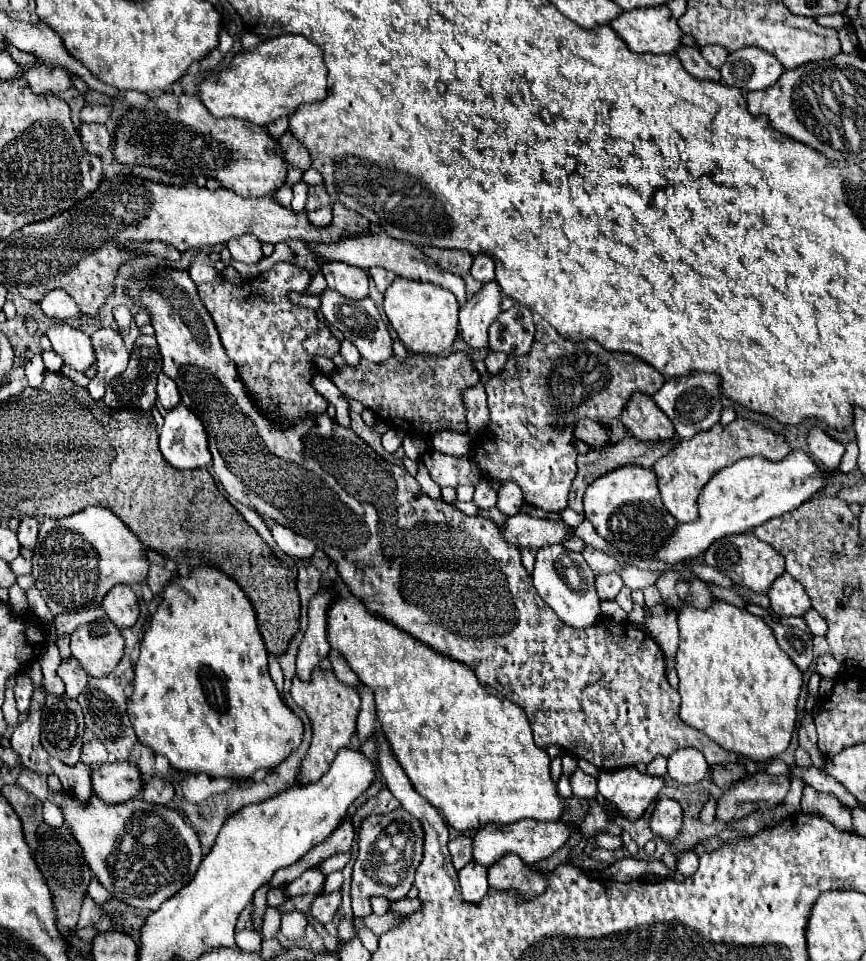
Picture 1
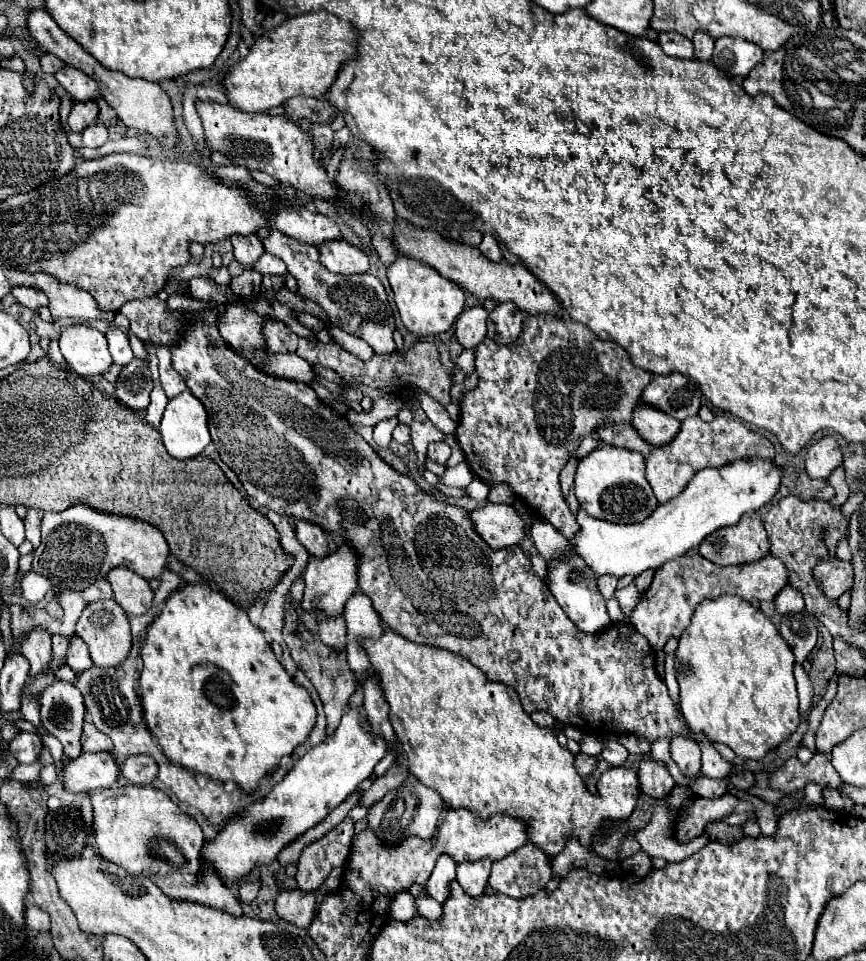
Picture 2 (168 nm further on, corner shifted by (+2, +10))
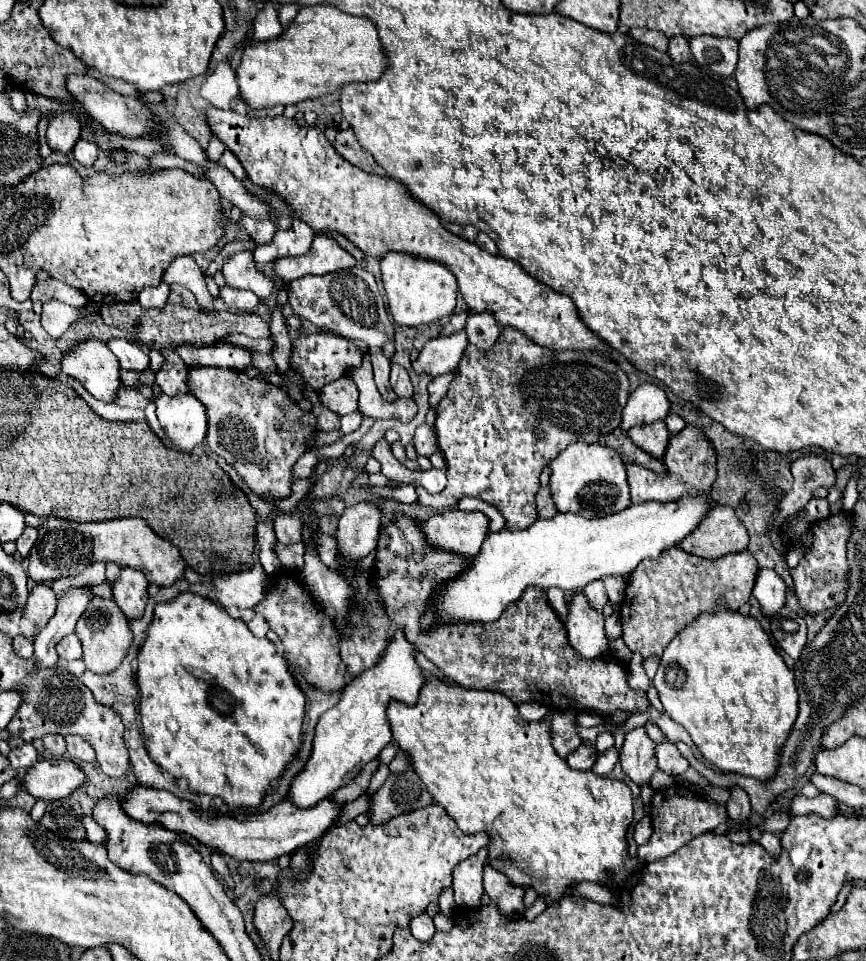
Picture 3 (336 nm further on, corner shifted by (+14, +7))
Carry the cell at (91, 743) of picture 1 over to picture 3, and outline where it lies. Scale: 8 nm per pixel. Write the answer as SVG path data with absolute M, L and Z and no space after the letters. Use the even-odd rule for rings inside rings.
M66 735L66 743L68 743L68 757L74 761L96 761L96 753L92 751L92 745L84 739L80 739L78 735Z

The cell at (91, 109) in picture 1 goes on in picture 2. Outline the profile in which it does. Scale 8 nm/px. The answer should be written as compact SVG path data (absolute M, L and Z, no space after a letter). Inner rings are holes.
M94 100L88 102L76 102L72 106L72 112L68 116L68 126L70 132L82 132L84 128L88 128L90 124L94 124L98 118L98 106Z

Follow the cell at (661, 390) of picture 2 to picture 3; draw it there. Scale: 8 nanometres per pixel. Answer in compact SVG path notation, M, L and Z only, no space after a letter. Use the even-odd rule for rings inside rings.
M644 383L638 389L634 389L628 397L628 403L622 411L622 429L630 429L634 425L664 421L670 413L670 401L654 383Z

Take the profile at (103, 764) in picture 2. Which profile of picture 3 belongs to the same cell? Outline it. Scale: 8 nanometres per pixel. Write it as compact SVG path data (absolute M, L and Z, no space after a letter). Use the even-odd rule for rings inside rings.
M66 757L42 759L22 775L22 787L36 799L52 801L72 795L86 781L86 773Z

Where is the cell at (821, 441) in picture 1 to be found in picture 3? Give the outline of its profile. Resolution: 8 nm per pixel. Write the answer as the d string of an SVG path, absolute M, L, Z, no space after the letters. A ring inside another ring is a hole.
M824 455L798 457L792 463L792 477L794 477L792 491L780 501L780 511L782 511L780 517L782 519L796 513L800 507L804 507L812 499L814 489L832 487L836 481L832 463Z

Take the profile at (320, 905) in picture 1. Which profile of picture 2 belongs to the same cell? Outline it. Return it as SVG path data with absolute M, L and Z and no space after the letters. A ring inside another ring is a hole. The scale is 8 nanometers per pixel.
M288 890L280 892L280 896L274 902L276 914L298 926L298 928L308 928L308 924L314 918L314 908L316 908L316 898L312 892L302 892L302 890Z

